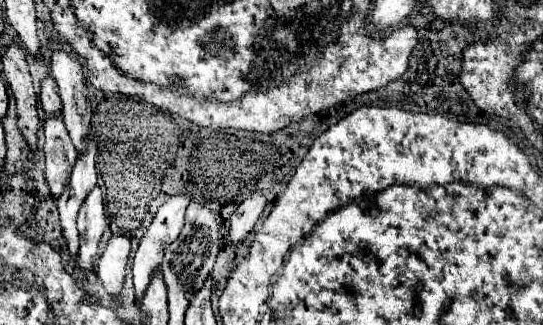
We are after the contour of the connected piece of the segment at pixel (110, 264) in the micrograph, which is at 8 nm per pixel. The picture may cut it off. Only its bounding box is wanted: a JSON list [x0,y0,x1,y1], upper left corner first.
[97,234,131,296]

